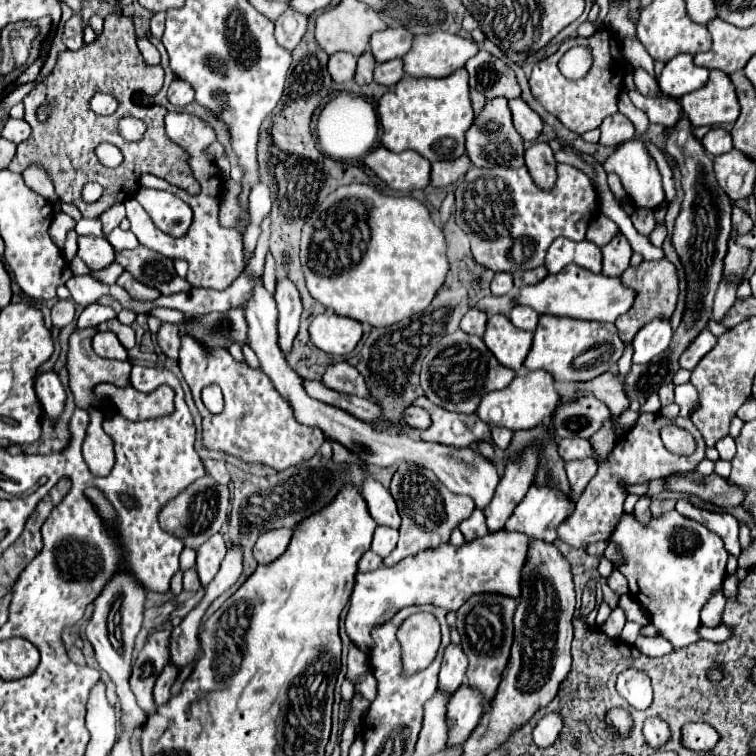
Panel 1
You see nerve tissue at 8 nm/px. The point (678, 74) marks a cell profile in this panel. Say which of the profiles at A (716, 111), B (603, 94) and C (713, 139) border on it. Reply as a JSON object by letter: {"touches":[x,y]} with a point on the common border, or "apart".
{"A":{"touches":[697,89]},"B":"apart","C":"apart"}

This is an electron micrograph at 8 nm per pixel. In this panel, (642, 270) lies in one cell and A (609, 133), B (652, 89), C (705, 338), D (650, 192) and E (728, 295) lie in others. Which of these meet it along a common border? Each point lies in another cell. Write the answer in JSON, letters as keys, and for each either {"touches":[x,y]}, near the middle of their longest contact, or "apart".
{"A":"apart","B":"apart","C":"apart","D":"apart","E":"apart"}

